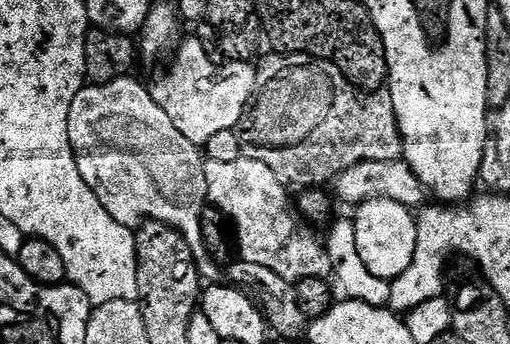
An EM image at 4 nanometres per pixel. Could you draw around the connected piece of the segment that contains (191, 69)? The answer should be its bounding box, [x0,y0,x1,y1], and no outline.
[151,38,257,146]

